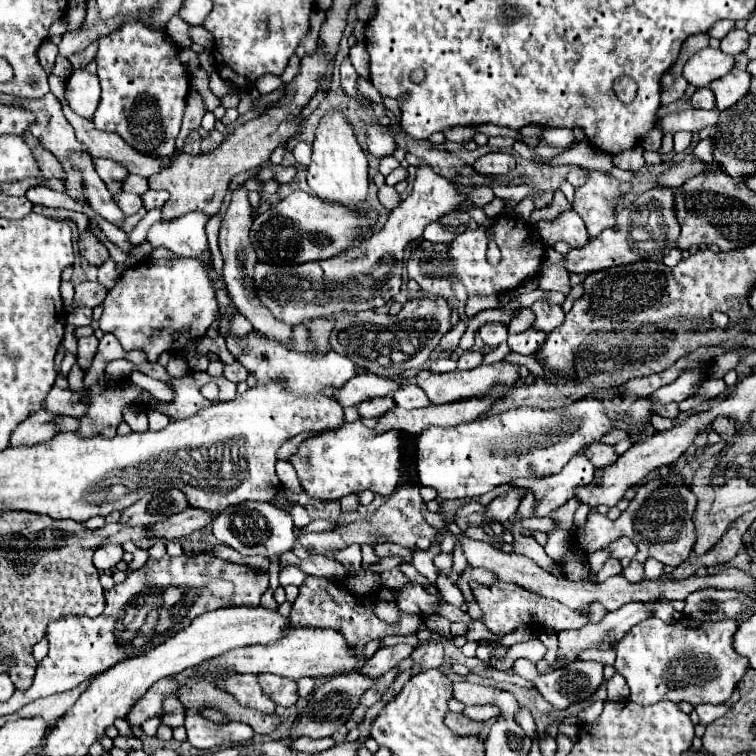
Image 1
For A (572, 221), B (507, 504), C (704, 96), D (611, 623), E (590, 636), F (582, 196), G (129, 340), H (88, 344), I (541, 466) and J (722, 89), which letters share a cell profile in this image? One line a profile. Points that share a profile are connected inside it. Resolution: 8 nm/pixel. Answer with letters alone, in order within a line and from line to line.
A
B
C
D E
F
G
H
I
J

